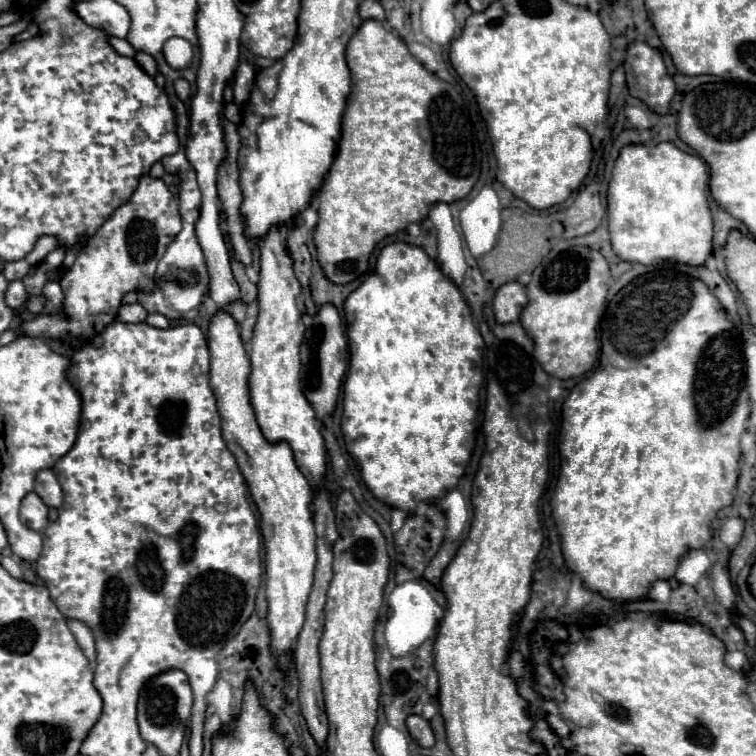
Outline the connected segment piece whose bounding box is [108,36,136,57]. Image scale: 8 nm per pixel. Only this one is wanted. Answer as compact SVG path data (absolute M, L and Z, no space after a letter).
M108 36L109 43L119 55L134 57L136 50L131 46L131 44L126 39L119 39L117 37Z

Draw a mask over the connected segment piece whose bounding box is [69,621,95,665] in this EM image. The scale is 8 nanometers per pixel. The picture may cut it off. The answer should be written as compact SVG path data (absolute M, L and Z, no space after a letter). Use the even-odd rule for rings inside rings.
M69 621L69 629L71 629L71 633L75 635L77 645L81 647L81 651L85 653L85 657L87 657L87 659L91 661L91 665L93 665L93 659L95 659L95 641L93 641L91 629L89 629L85 623L81 623L81 621Z

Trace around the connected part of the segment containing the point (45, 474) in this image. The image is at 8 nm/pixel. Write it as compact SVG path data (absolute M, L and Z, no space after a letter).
M41 469L35 475L35 493L43 499L43 503L47 507L59 507L63 501L61 485L51 469Z

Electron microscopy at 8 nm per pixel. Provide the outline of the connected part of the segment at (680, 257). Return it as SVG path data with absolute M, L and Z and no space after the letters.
M671 143L627 145L615 163L607 193L611 245L619 259L641 265L661 265L665 261L691 267L705 265L713 249L713 217L707 203L709 169L699 155L685 153Z

